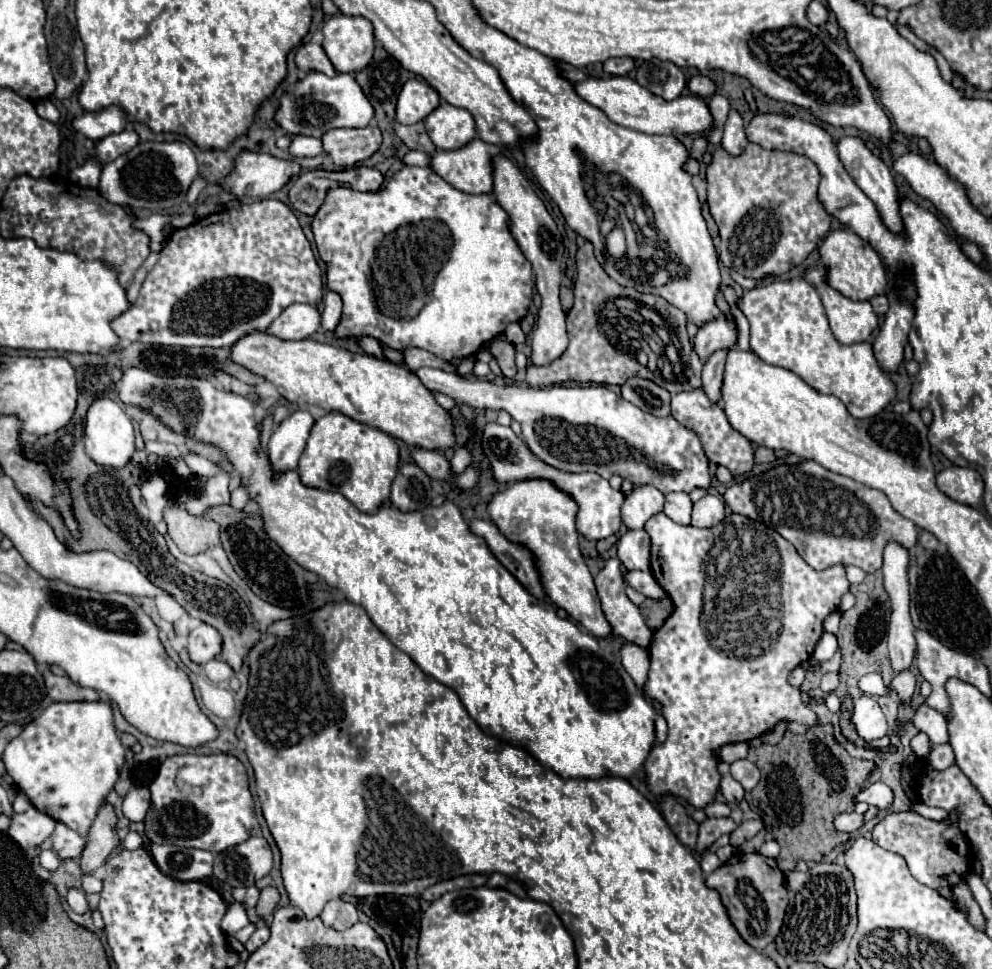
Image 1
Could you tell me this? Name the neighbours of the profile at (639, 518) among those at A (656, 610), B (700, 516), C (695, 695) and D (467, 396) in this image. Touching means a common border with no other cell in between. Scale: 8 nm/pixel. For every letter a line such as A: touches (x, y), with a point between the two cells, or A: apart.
A: apart
B: apart
C: touches (650, 517)
D: touches (652, 485)

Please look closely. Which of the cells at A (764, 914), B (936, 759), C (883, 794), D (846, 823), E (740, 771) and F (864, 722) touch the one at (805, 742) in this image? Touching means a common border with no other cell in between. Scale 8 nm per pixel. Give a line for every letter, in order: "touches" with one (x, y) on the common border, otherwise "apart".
A: touches (779, 866)
B: apart
C: touches (856, 794)
D: touches (836, 818)
E: touches (757, 768)
F: apart

